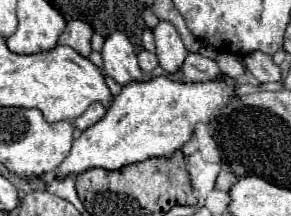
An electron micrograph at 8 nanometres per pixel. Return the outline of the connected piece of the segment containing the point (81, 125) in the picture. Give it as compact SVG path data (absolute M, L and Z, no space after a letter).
M96 102L96 104L92 104L92 106L82 114L82 116L78 116L74 124L76 124L78 130L86 130L86 128L90 128L92 124L96 124L98 120L102 120L104 114L106 114L106 108L104 108L102 104Z

